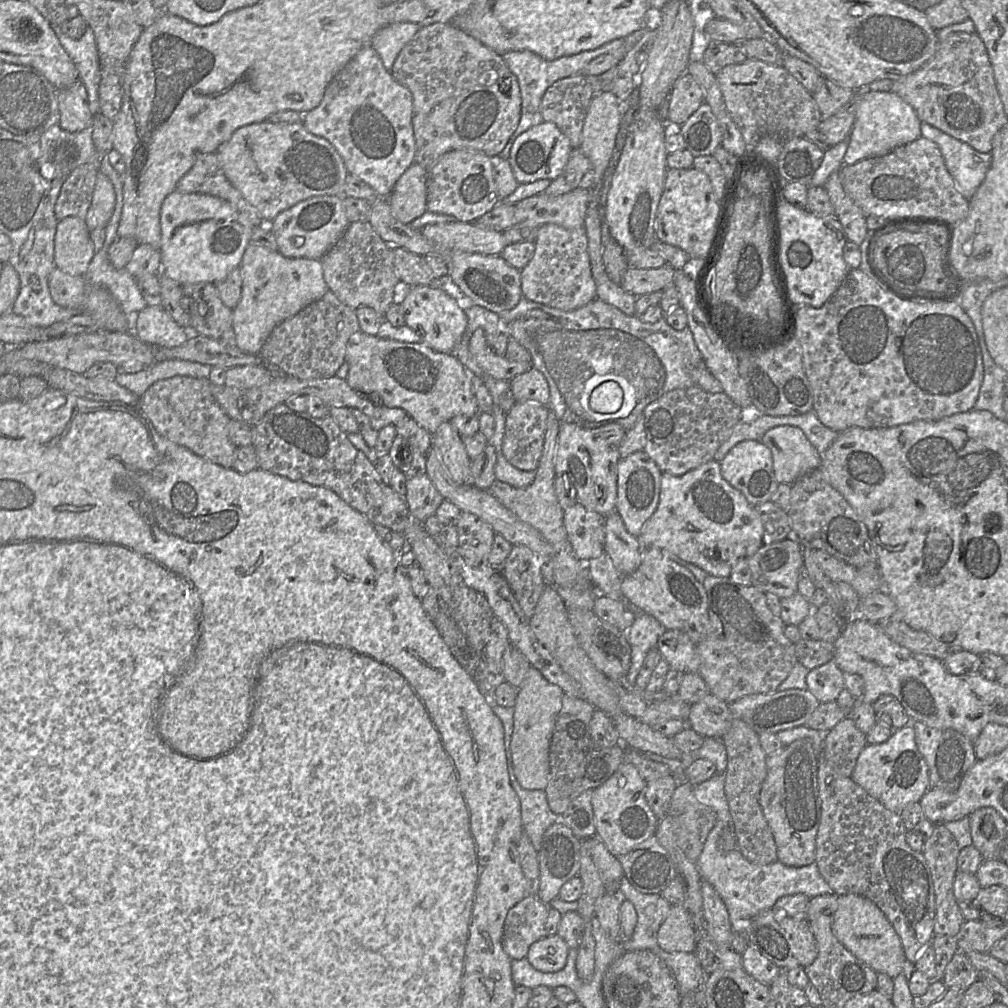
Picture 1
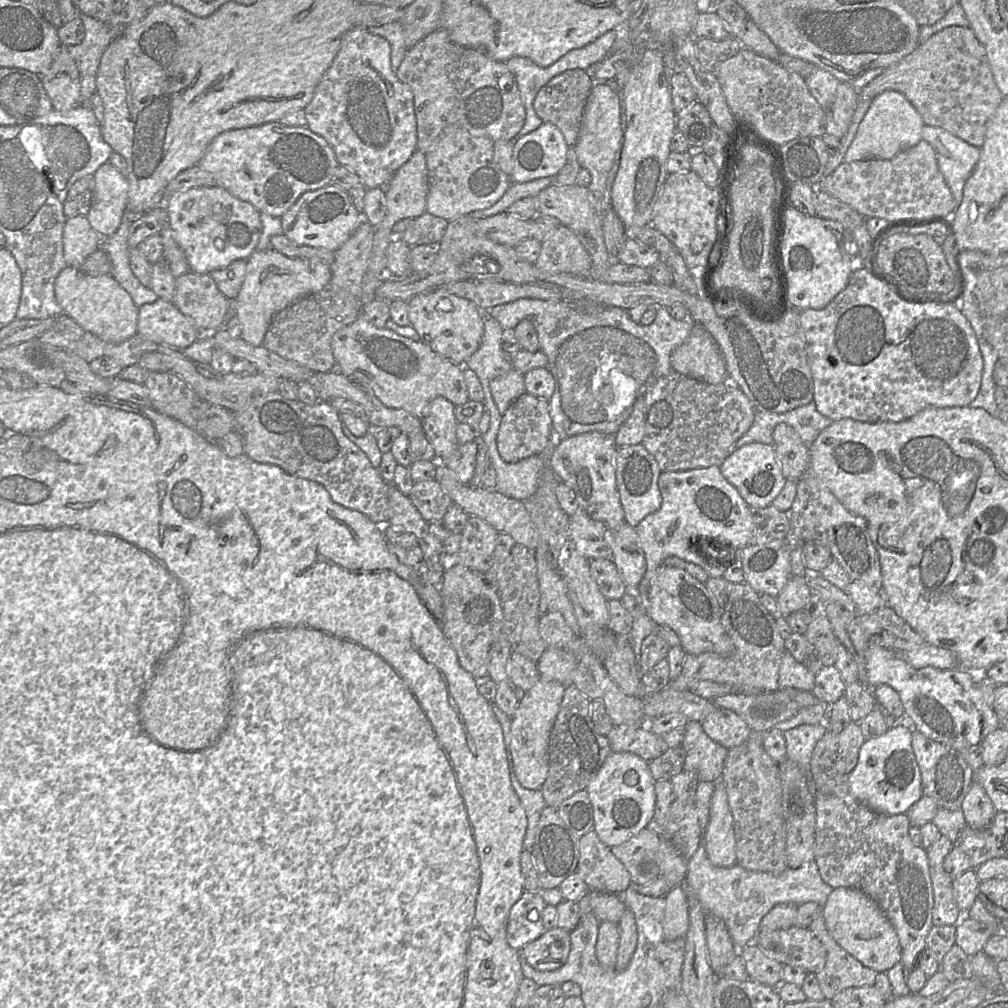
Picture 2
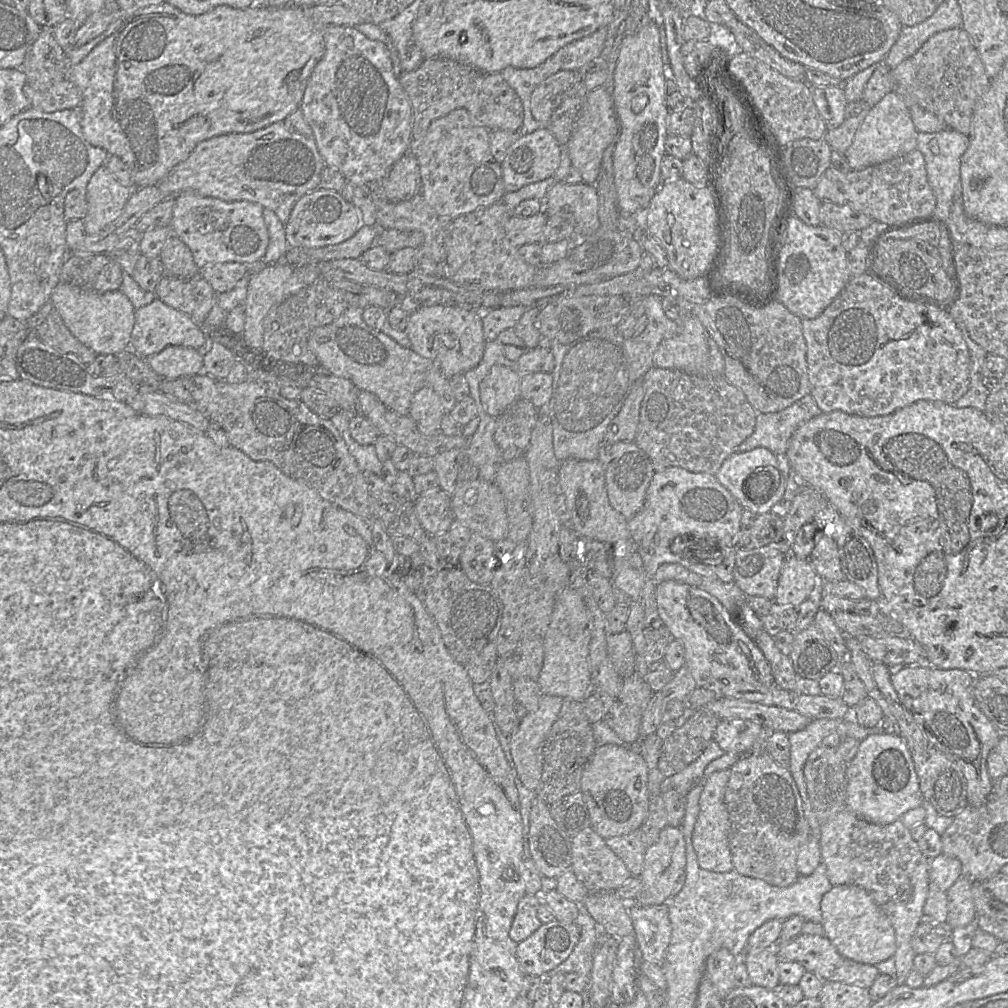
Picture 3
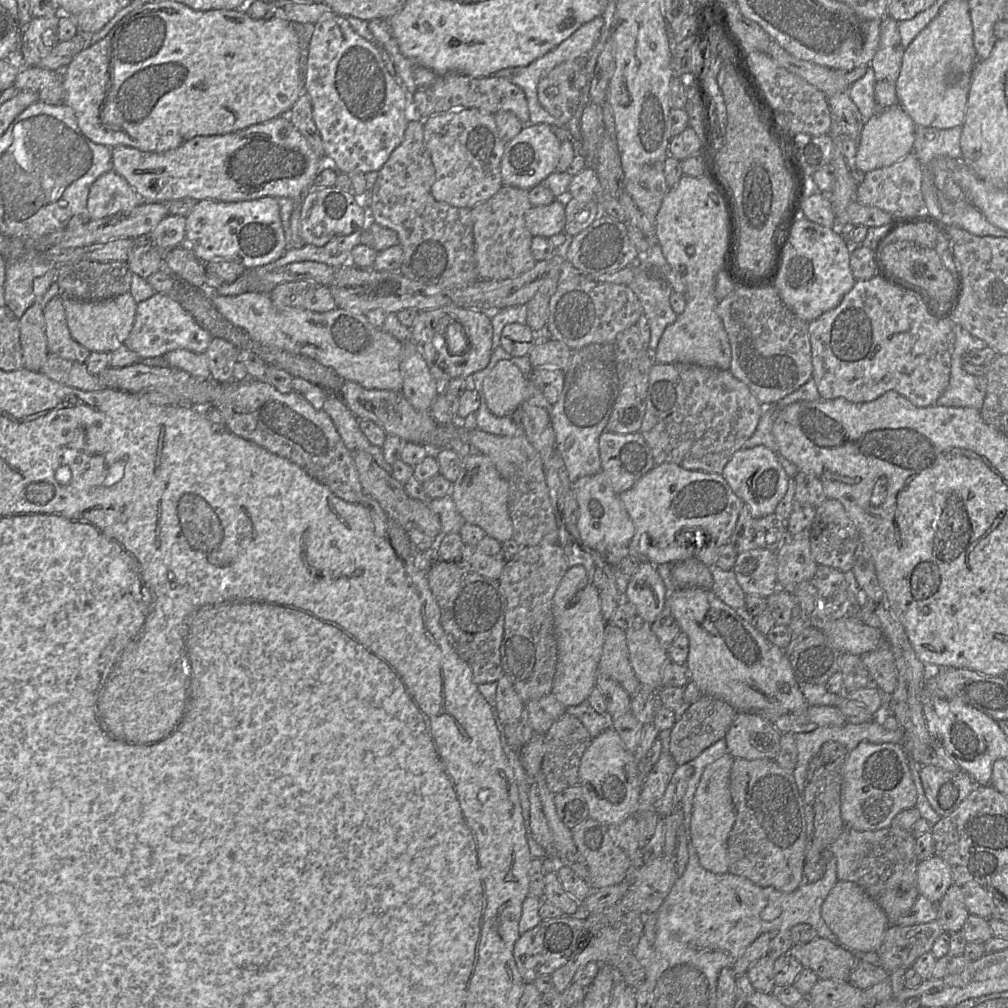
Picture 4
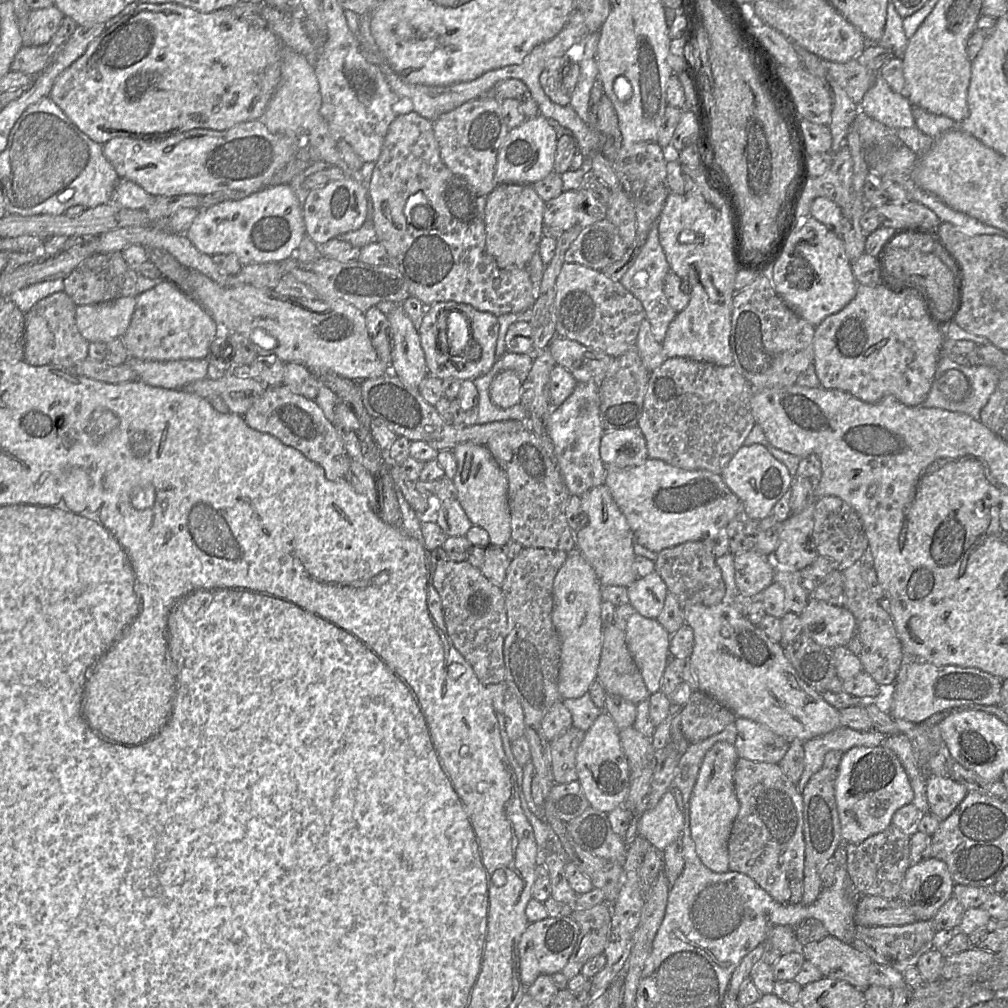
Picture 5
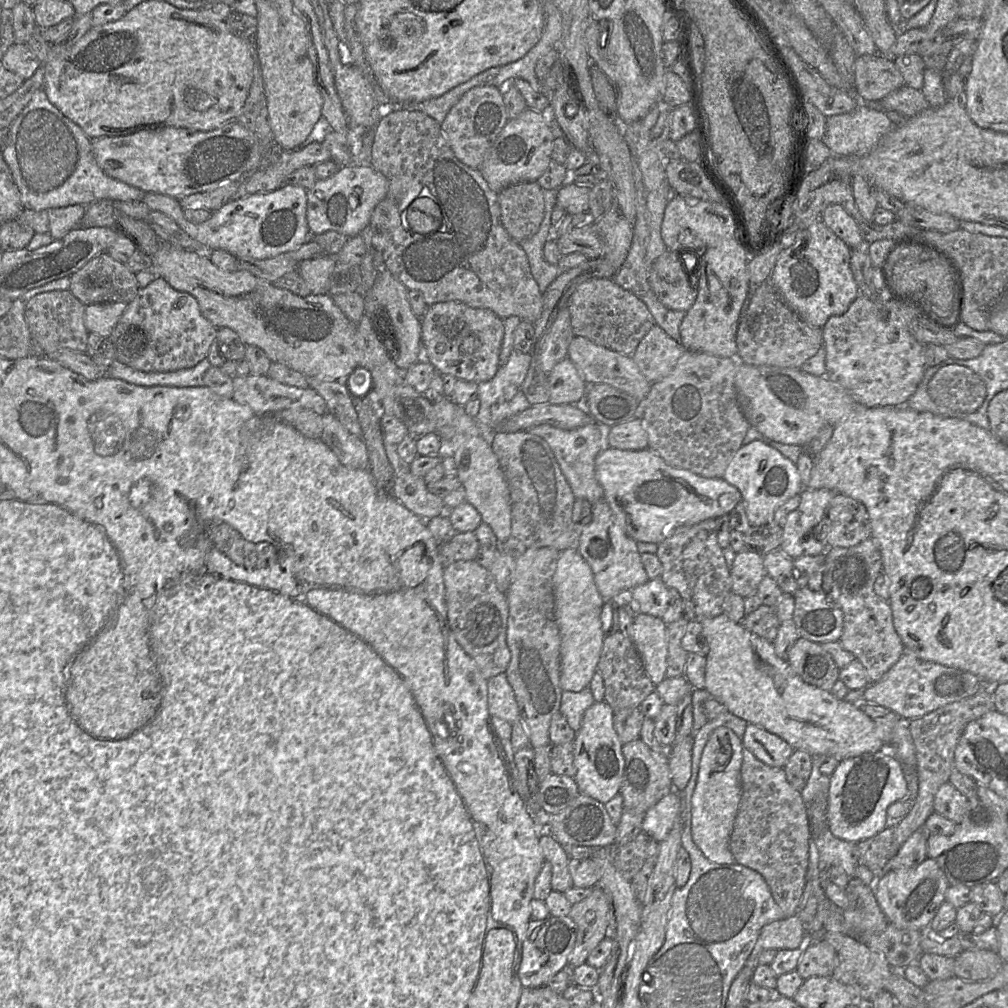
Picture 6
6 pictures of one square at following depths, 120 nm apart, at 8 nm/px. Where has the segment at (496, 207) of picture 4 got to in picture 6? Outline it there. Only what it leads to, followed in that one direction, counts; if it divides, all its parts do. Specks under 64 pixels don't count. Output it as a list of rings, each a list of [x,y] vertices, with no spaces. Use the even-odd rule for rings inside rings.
[[[535,181],[510,184],[498,192],[500,221],[509,236],[520,243],[533,236],[544,217],[544,195]]]

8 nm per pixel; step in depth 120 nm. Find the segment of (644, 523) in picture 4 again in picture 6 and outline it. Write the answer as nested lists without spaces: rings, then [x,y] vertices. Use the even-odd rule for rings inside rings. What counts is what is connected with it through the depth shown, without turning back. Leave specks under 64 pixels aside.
[[[606,447],[595,460],[595,472],[618,524],[635,541],[659,544],[676,529],[707,519],[726,515],[742,500],[740,491],[721,478],[705,478],[688,470],[667,464],[657,453],[646,448],[640,451]]]

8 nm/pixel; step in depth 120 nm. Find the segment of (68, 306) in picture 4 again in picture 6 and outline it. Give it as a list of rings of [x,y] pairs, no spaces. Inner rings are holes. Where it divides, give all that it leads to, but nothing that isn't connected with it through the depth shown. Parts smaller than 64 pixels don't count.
[[[108,302],[95,303],[86,306],[84,324],[89,332],[96,333],[102,338],[108,338],[128,303]]]

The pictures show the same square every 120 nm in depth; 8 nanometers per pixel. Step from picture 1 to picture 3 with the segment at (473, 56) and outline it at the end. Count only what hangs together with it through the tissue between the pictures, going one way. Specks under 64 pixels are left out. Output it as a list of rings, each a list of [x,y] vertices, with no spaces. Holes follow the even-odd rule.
[[[434,57],[425,58],[414,71],[402,72],[399,79],[411,104],[413,141],[422,140],[432,121],[459,108],[467,110],[476,125],[490,132],[515,132],[523,124],[522,101],[500,73],[484,73],[452,59]]]

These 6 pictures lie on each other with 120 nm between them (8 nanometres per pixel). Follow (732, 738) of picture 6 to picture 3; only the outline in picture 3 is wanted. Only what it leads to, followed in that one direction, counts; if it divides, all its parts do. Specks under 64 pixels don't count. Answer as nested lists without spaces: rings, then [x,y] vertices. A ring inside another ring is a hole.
[[[730,769],[712,773],[705,779],[699,799],[699,813],[692,833],[692,844],[699,866],[712,872],[730,872],[734,869],[729,848],[729,814],[725,804],[725,790],[730,778]]]

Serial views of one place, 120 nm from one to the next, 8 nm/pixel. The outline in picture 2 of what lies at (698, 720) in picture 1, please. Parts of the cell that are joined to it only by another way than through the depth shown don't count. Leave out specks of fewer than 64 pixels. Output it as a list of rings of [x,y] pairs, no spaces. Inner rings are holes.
[[[720,707],[705,716],[701,720],[701,726],[713,741],[727,749],[741,745],[752,732],[735,712]]]

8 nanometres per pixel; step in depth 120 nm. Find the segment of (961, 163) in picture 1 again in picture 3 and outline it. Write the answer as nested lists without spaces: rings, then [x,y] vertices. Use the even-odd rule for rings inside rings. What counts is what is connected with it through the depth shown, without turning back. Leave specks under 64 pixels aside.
[[[950,128],[939,132],[917,132],[917,147],[924,156],[928,183],[934,194],[936,205],[933,215],[946,221],[951,210],[953,197],[960,193],[961,157],[969,146],[969,137]]]

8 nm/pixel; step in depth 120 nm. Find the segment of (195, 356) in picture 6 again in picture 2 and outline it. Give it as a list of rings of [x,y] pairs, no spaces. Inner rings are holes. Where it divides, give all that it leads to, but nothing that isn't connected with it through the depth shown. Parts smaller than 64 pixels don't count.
[[[161,298],[139,308],[137,333],[146,340],[179,350],[185,350],[202,335],[173,302]]]

